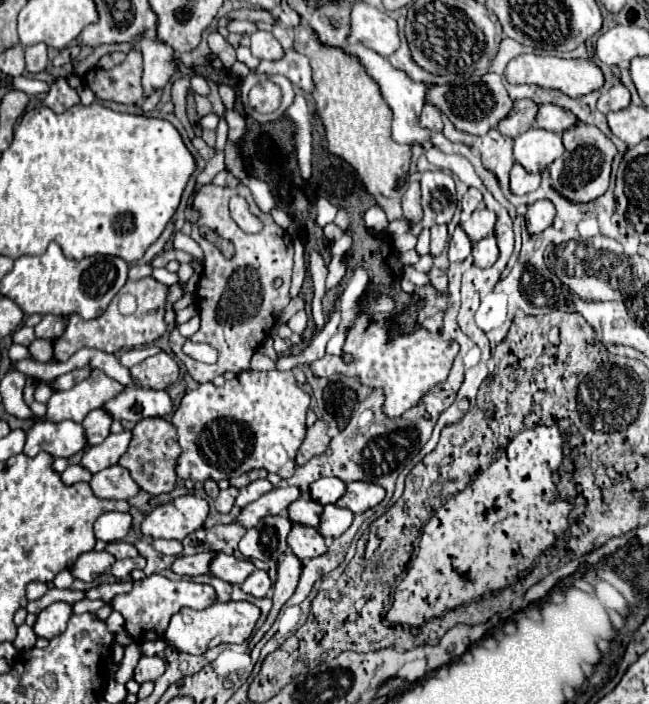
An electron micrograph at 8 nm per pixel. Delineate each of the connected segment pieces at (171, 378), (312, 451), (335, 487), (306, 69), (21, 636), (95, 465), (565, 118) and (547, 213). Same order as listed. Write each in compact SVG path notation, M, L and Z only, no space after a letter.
M158 353L154 357L148 357L130 369L134 385L156 391L172 385L178 379L178 373L180 373L178 363L168 353Z
M318 419L314 423L314 427L308 427L308 433L306 433L306 439L304 443L300 445L298 449L298 455L296 455L296 465L304 465L308 459L312 459L314 455L320 455L328 449L330 445L330 435L328 435L328 423Z
M324 477L310 485L310 493L314 501L328 505L328 503L336 503L346 493L346 485L338 481L338 477Z
M288 49L286 55L278 61L260 61L256 67L256 73L266 73L266 75L284 75L288 77L296 87L304 91L312 91L312 71L308 65L308 59L300 55L294 49Z
M20 625L18 627L18 637L14 639L14 647L18 649L18 651L26 651L26 649L32 649L34 647L34 643L36 643L36 633L34 633L34 629L30 627L30 625Z
M122 431L118 435L108 435L100 445L92 445L84 451L84 457L80 461L82 467L86 467L90 473L98 473L114 463L126 453L130 445L130 431Z
M540 105L538 113L536 113L536 127L546 129L546 131L554 131L554 133L564 133L566 129L570 129L576 123L576 117L558 107L558 105Z
M536 201L526 211L526 227L530 233L542 233L548 225L552 225L552 219L556 215L556 209L550 201Z

